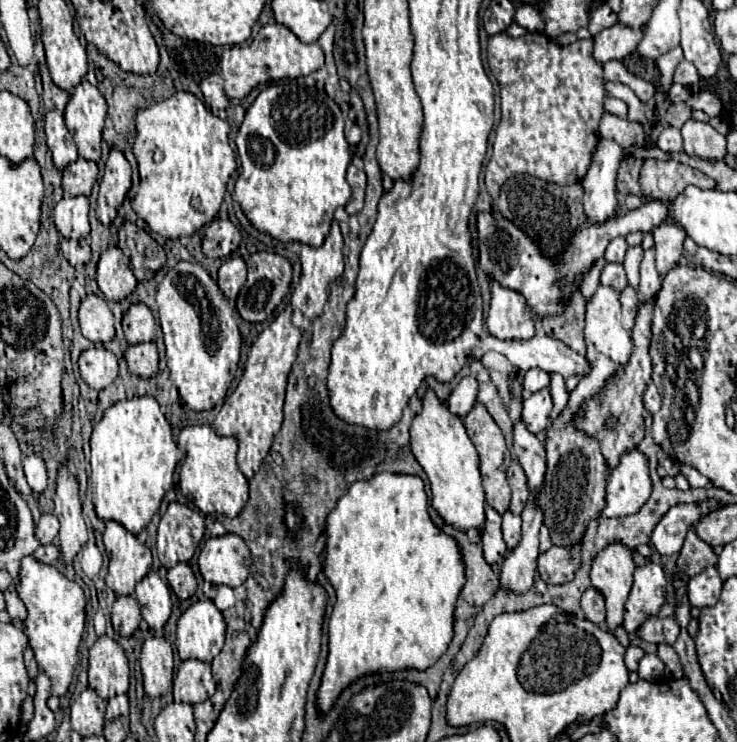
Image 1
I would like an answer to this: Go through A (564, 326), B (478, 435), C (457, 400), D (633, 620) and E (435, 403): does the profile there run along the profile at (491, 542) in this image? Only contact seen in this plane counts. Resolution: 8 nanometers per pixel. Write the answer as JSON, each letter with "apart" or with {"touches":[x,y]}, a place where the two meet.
{"A":"apart","B":{"touches":[494,509]},"C":"apart","D":"apart","E":{"touches":[484,517]}}

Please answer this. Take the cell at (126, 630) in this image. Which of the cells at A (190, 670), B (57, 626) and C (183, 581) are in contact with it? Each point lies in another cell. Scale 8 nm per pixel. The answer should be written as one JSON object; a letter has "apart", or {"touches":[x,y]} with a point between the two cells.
{"A":"apart","B":"apart","C":"apart"}

